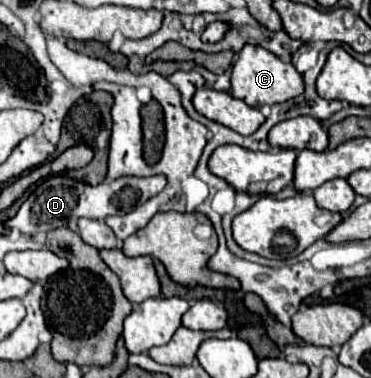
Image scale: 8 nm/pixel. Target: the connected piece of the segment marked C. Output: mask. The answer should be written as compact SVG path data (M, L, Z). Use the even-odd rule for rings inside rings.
M244 44L244 48L236 54L230 82L232 82L232 88L230 88L232 98L246 102L252 108L286 102L304 92L302 76L296 72L296 68L290 62L282 62L272 52L264 50L262 46L252 46L252 44Z

